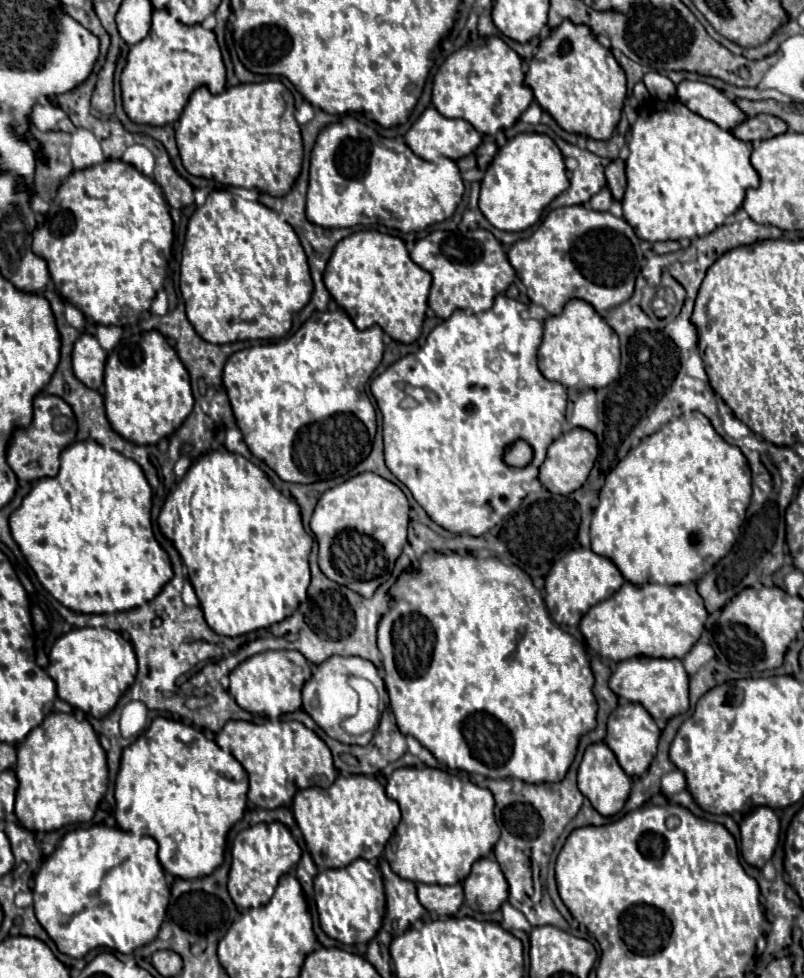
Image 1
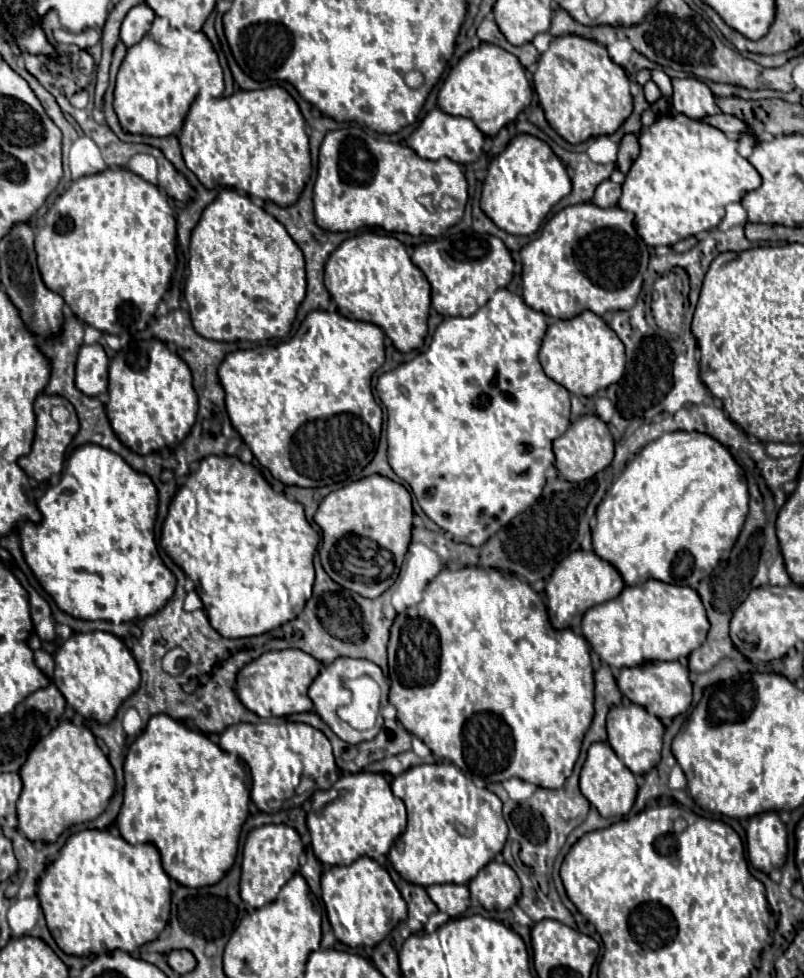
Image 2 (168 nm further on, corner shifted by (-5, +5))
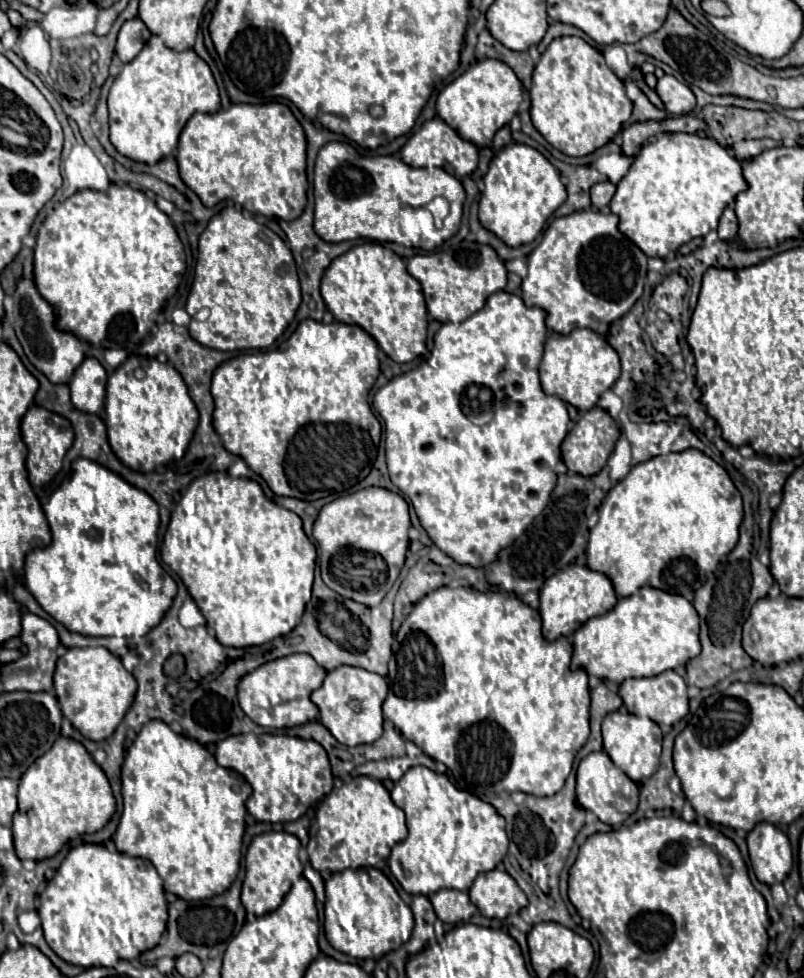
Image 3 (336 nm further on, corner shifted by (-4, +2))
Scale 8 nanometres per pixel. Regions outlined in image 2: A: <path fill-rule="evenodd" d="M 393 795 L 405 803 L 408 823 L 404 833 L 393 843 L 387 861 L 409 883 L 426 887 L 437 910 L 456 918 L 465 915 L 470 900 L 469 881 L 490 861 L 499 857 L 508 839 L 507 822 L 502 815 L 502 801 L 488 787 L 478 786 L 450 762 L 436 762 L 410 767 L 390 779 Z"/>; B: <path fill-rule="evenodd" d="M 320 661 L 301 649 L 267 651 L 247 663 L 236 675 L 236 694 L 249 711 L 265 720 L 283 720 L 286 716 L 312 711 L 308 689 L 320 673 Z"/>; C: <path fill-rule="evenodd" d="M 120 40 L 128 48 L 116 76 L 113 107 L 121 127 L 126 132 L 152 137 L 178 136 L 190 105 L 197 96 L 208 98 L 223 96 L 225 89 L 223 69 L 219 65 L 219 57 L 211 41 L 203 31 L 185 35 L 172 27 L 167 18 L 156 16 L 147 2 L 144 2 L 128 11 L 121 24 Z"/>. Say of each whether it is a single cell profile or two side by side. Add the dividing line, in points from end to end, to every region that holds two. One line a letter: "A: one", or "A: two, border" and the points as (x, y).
A: two, border (467, 884), (445, 882), (430, 884), (426, 888)
B: one
C: two, border (156, 16), (147, 32), (128, 48)

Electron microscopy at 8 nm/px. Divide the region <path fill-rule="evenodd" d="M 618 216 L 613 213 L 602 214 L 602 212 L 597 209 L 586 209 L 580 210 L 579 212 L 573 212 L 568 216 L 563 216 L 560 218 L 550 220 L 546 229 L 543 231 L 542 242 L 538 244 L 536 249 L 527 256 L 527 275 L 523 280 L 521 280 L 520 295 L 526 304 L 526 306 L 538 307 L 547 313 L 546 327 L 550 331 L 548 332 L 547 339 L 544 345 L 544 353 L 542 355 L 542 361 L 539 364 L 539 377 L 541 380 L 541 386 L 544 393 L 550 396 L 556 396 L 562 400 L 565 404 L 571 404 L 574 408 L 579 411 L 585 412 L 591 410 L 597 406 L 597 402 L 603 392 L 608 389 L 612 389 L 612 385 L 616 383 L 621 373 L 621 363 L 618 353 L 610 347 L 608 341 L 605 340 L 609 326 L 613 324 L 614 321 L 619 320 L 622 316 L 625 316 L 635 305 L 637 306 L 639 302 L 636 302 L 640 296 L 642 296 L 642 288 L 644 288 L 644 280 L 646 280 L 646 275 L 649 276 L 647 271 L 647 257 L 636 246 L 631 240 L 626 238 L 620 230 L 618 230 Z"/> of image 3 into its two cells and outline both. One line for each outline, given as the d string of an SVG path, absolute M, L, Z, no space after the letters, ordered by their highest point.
M597 209L580 210L550 220L543 231L542 242L527 256L527 275L521 280L520 295L526 306L538 307L547 313L546 327L550 332L567 335L575 328L590 328L606 337L609 326L625 316L635 305L644 288L647 257L631 240L618 230L618 216L602 214Z
M575 328L567 335L548 332L539 364L539 377L544 393L560 398L582 413L597 406L600 395L612 389L620 373L618 353L610 347L605 337L600 337L590 328Z

